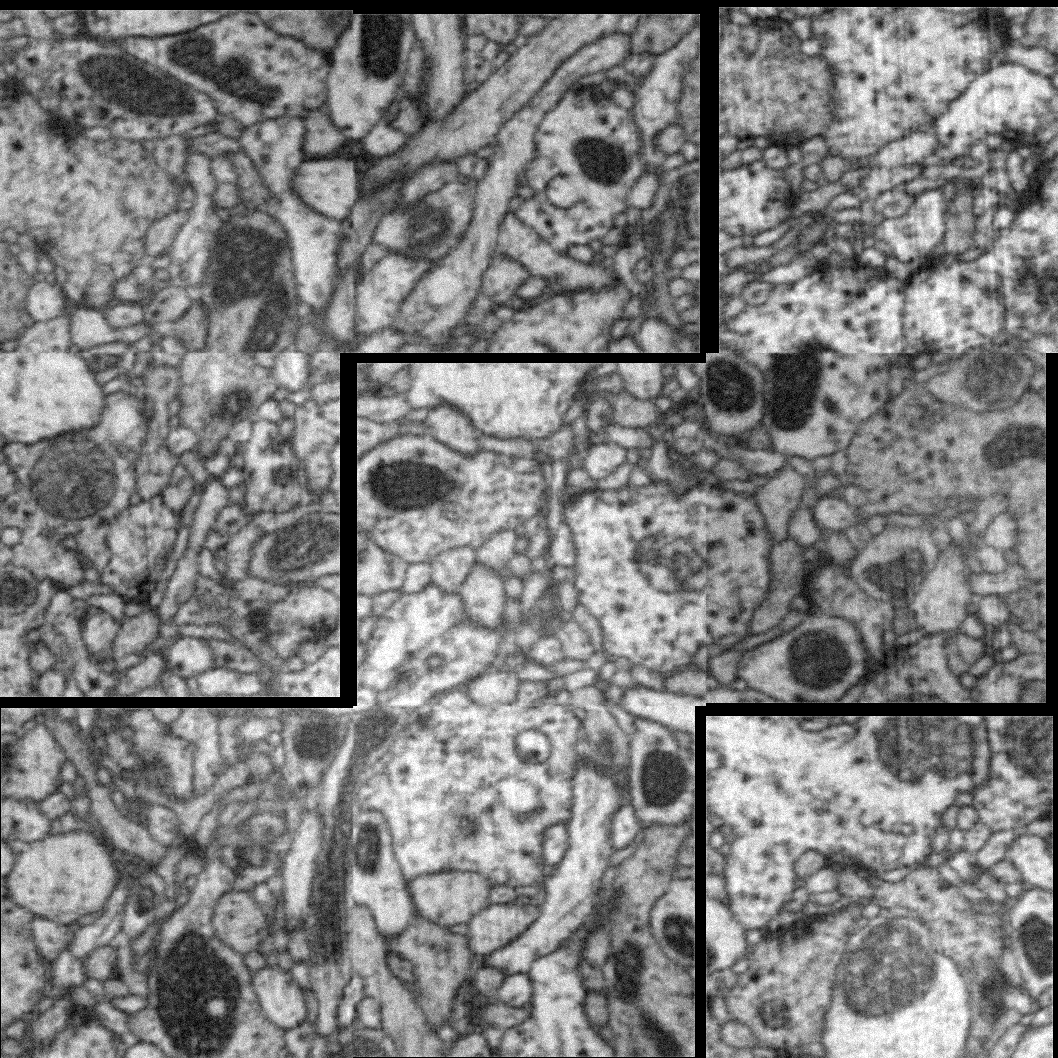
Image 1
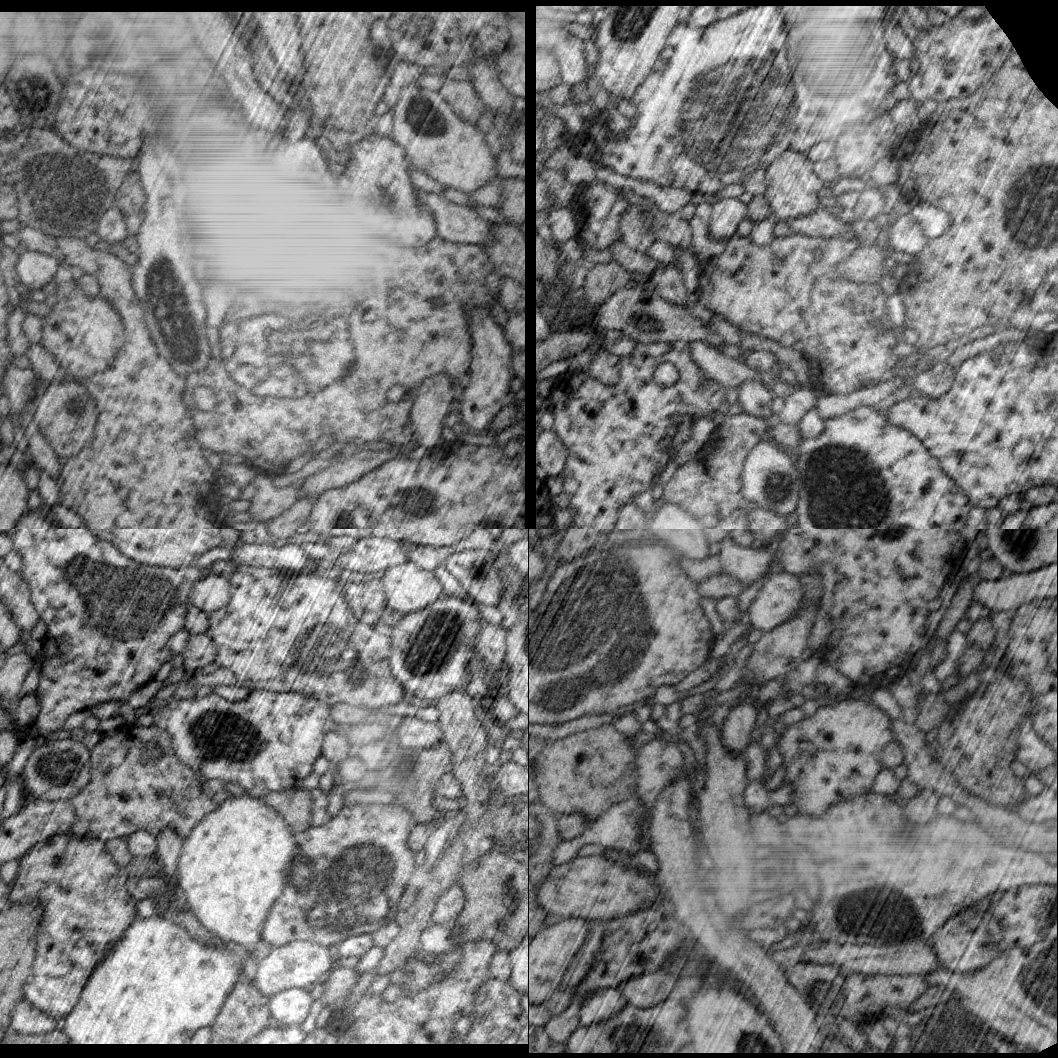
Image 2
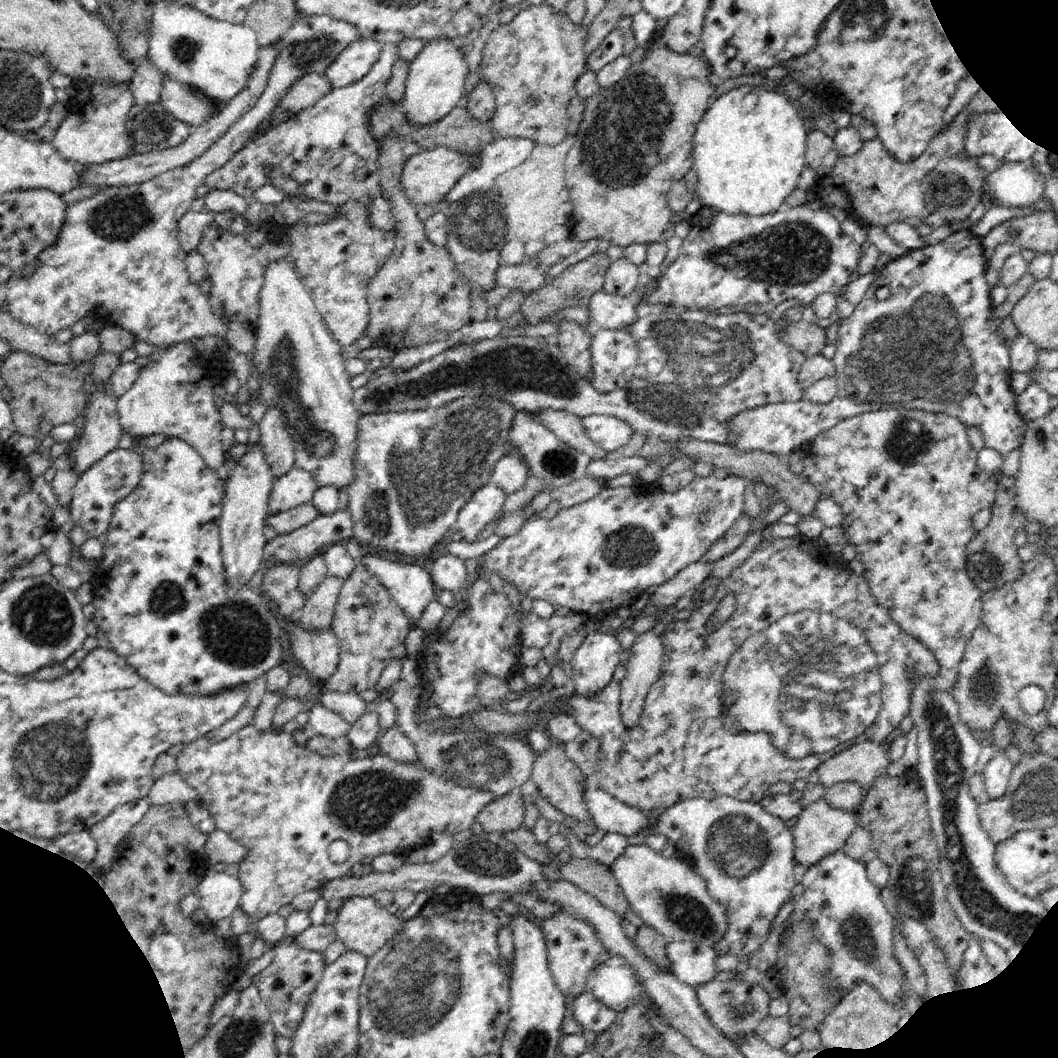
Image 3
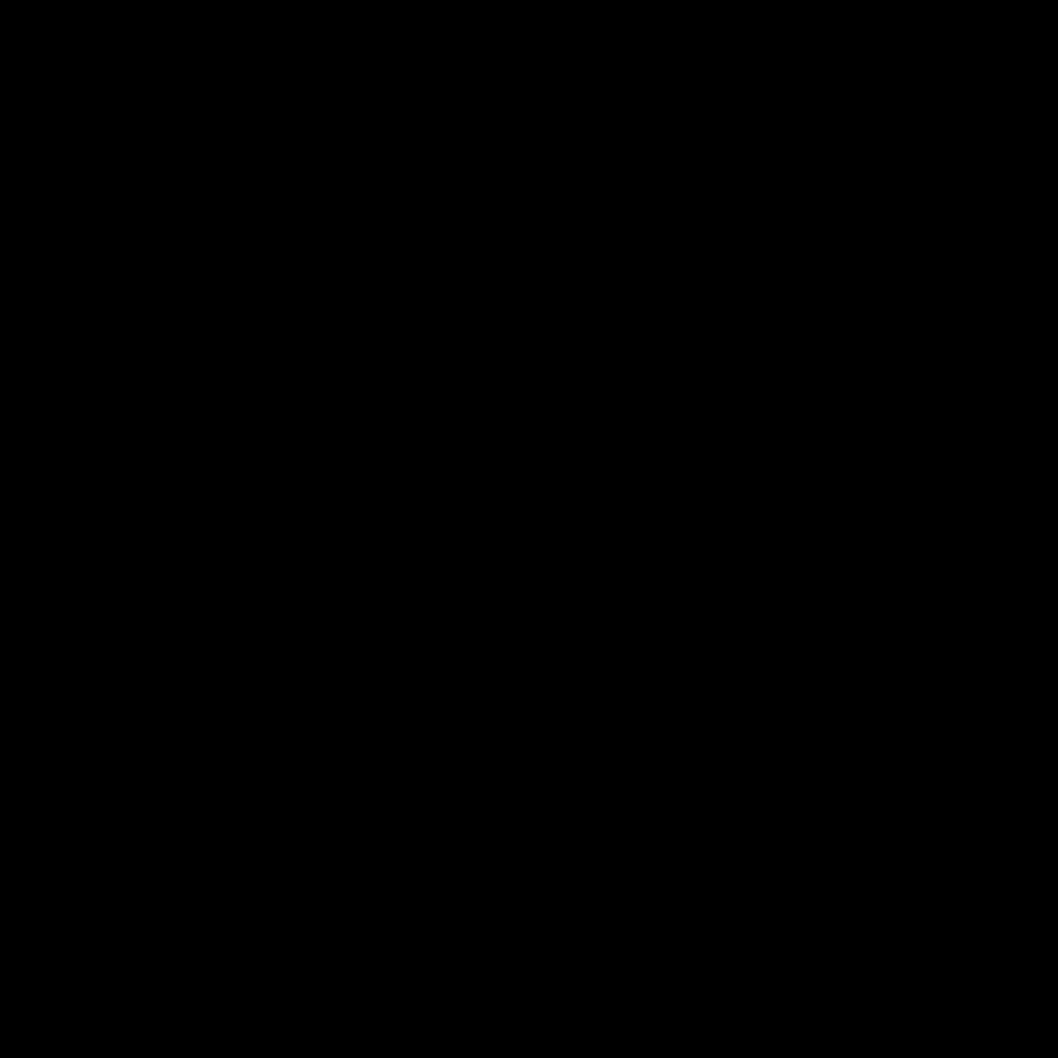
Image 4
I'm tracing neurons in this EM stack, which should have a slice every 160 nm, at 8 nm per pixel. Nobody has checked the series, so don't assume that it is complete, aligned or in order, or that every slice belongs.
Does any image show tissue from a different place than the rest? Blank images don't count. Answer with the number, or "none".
none

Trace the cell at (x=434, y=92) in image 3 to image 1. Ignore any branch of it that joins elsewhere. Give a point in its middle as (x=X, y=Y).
(x=331, y=186)

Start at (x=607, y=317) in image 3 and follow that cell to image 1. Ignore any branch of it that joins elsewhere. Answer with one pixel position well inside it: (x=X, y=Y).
(x=290, y=367)

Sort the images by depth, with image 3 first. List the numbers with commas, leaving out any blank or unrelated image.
3, 2, 1

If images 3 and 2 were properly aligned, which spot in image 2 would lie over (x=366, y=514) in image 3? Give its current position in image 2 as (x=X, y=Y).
(x=684, y=570)

